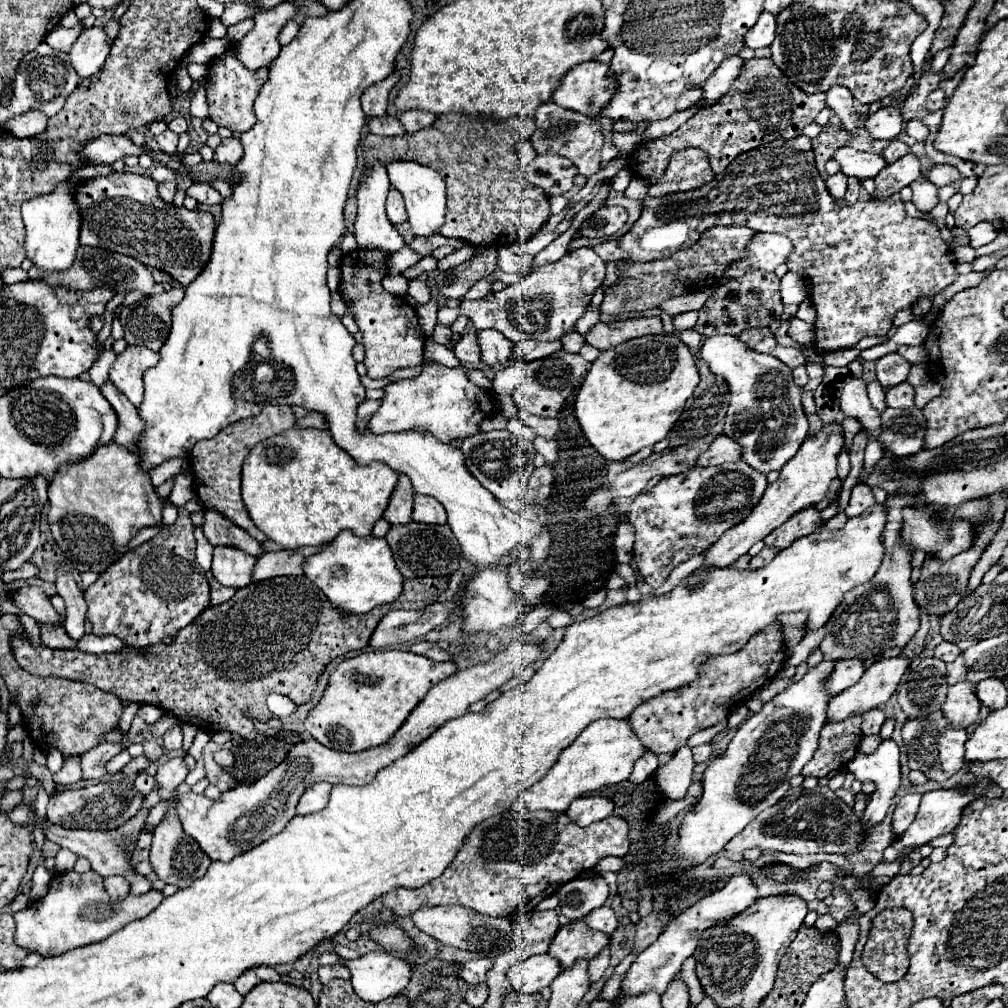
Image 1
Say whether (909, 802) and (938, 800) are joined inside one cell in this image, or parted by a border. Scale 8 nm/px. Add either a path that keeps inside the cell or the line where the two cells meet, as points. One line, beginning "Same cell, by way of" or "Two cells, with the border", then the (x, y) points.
Two cells, with the border (893, 840), (903, 836), (904, 832), (914, 823), (920, 802), (923, 800), (923, 794)

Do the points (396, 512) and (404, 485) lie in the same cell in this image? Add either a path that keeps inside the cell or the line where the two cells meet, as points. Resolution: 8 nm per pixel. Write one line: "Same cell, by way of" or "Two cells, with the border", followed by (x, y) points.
Same cell, by way of (396, 500)

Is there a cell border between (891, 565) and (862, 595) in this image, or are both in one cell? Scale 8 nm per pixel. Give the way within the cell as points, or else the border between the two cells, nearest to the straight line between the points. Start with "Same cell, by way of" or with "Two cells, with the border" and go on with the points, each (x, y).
Same cell, by way of (869, 590)

